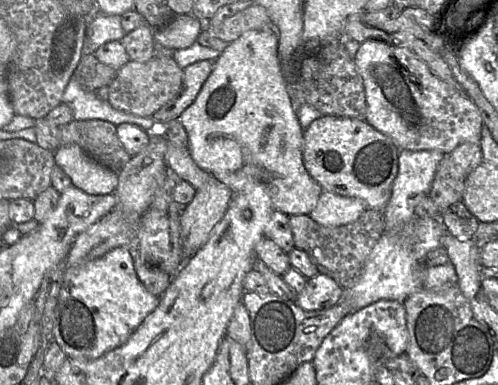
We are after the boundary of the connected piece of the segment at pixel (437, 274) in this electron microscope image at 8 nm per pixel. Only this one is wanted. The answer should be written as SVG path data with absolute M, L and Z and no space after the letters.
M401 150L399 157L398 157L398 173L396 175L396 178L394 179L394 182L392 184L392 190L391 190L391 195L389 198L388 203L386 204L385 208L384 208L384 216L385 216L385 221L386 221L386 231L385 233L381 236L381 238L379 239L379 241L377 242L377 244L373 247L372 251L370 252L363 271L359 277L359 279L349 288L345 289L344 295L346 297L346 301L348 301L348 307L350 308L350 312L352 312L352 309L360 309L360 308L365 308L368 305L371 305L372 303L378 301L378 300L395 300L395 301L399 301L399 302L403 302L414 292L426 288L426 289L431 289L431 290L437 290L437 289L441 289L441 288L445 288L451 285L457 285L458 283L458 277L456 274L456 270L454 265L449 261L448 263L444 264L444 265L440 265L440 266L435 266L435 267L425 267L425 266L421 266L419 264L419 260L425 256L425 254L427 254L429 251L432 251L436 248L441 247L441 237L442 235L447 232L445 229L445 226L442 224L441 220L433 220L433 219L425 219L425 218L421 218L421 217L417 217L415 216L415 213L413 211L413 209L410 206L410 199L417 195L417 194L425 194L428 195L428 192L431 188L431 184L432 181L434 179L435 176L435 172L437 169L437 166L440 162L440 160L443 157L443 153L440 151L436 151L436 150L418 150L418 151L413 151L413 150Z

